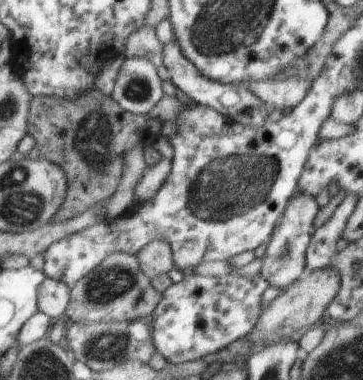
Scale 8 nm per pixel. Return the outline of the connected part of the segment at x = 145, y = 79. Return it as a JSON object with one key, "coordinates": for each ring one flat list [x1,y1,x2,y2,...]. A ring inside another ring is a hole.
{"coordinates":[[126,58,115,80,114,102,127,113,147,116,163,96,156,67,145,58]]}

